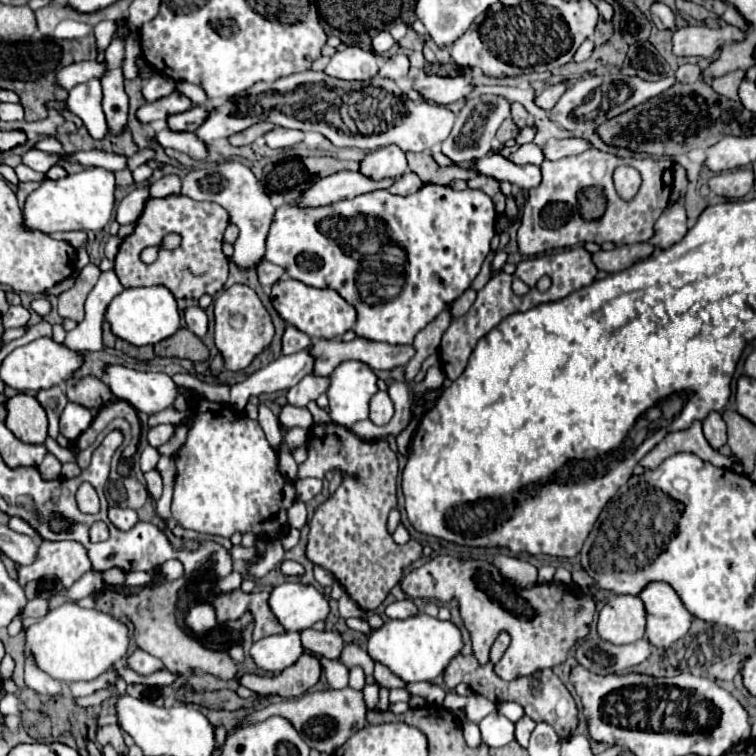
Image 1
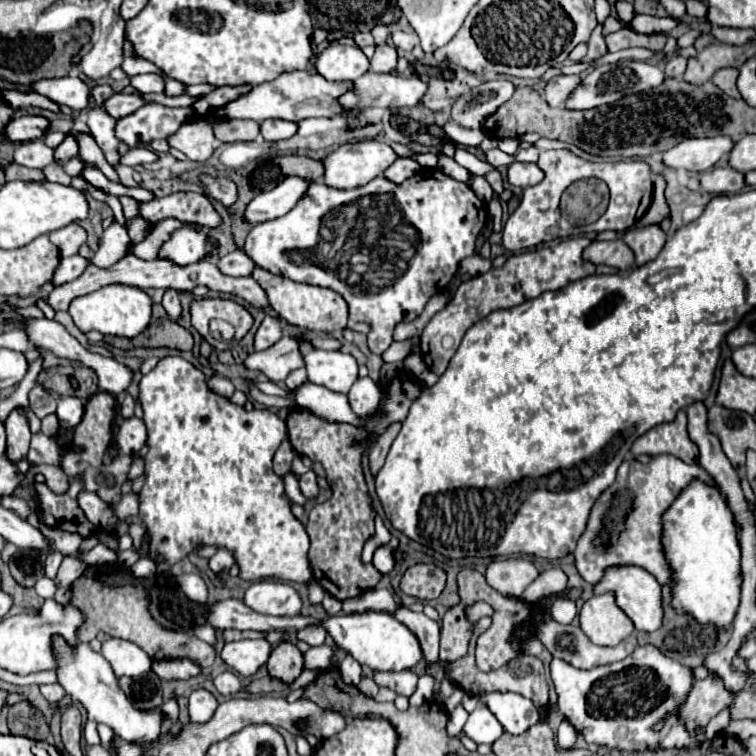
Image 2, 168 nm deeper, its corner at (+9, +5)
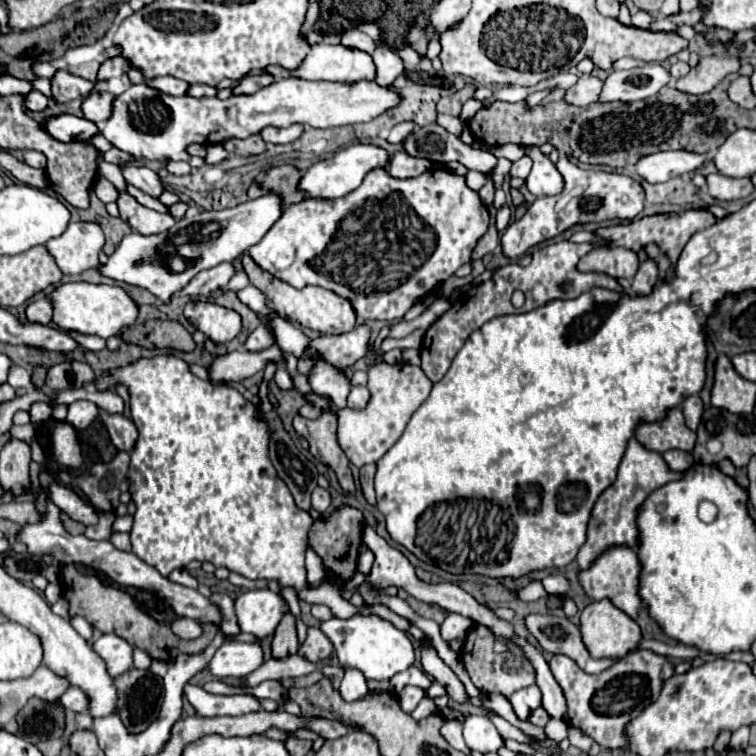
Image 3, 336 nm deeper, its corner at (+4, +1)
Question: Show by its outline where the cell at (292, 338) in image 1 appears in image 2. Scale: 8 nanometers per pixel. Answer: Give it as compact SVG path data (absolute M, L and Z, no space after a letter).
M265 316L263 322L261 322L261 326L255 332L253 348L255 350L265 350L265 348L273 346L281 336L283 336L283 328L281 328L279 320L275 320L271 316Z

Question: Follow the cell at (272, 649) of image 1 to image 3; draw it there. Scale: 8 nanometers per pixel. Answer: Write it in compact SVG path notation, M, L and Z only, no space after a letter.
M224 642L214 658L210 660L210 672L224 678L244 678L250 672L258 670L264 664L264 652L260 644L242 644L242 642Z

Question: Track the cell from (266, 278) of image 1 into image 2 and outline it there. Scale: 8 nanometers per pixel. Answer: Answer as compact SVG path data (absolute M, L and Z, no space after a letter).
M235 250L227 256L221 256L215 264L221 270L221 274L225 274L225 276L249 276L251 270L255 268L253 260L241 250Z

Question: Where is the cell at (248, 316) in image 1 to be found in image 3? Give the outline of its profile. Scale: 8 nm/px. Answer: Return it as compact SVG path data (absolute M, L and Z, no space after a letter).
M188 302L184 308L184 316L196 330L204 332L216 344L234 340L242 330L242 318L238 312L212 302Z

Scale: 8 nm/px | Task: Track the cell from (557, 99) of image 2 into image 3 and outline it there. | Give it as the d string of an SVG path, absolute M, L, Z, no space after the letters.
M580 76L580 80L566 90L564 100L574 106L588 106L598 100L598 90L602 88L602 80L596 76Z

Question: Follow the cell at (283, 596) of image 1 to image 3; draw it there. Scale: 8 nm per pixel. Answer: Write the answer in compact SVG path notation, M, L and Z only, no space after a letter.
M268 588L248 590L236 598L236 616L242 632L258 638L274 634L274 628L288 610L286 600Z

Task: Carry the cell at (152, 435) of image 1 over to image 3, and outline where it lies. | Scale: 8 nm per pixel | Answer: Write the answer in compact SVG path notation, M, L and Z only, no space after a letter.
M108 414L104 418L104 424L106 424L106 430L110 434L112 444L118 450L124 450L124 452L134 450L136 440L138 440L138 428L134 426L134 422L130 418L126 418L122 414Z

